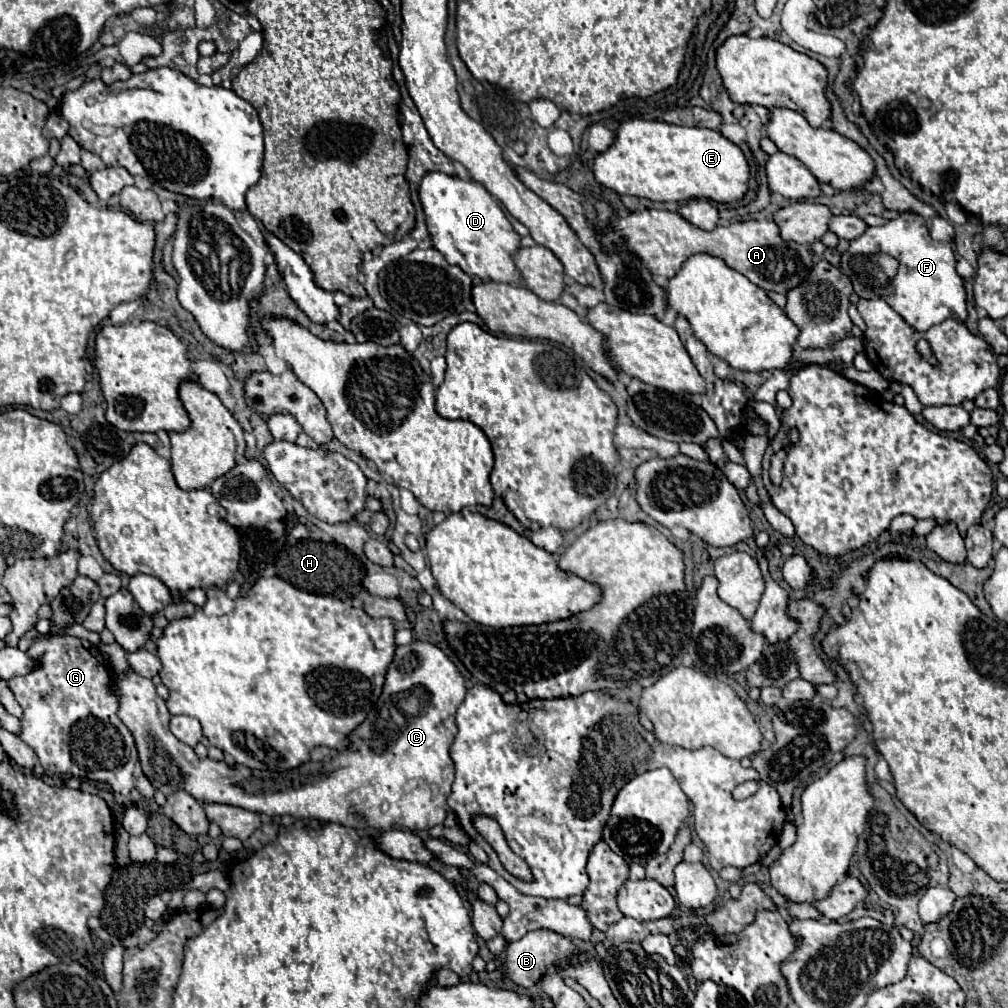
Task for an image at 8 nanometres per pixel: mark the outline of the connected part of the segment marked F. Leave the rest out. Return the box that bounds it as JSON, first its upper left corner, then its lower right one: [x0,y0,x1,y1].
[840,212,966,332]

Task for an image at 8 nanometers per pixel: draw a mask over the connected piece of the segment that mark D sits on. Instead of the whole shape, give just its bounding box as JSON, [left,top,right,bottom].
[418,172,520,284]

